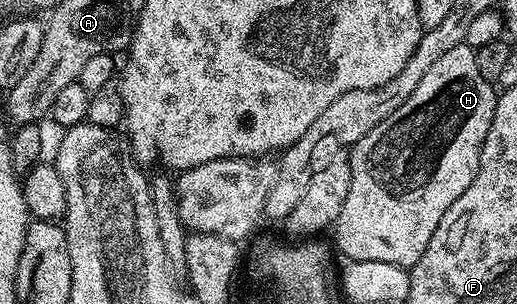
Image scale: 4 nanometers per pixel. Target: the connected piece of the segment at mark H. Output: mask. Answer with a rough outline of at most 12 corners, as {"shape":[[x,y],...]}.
{"shape":[[466,42],[351,145],[348,261],[410,270],[469,190],[496,85]]}

